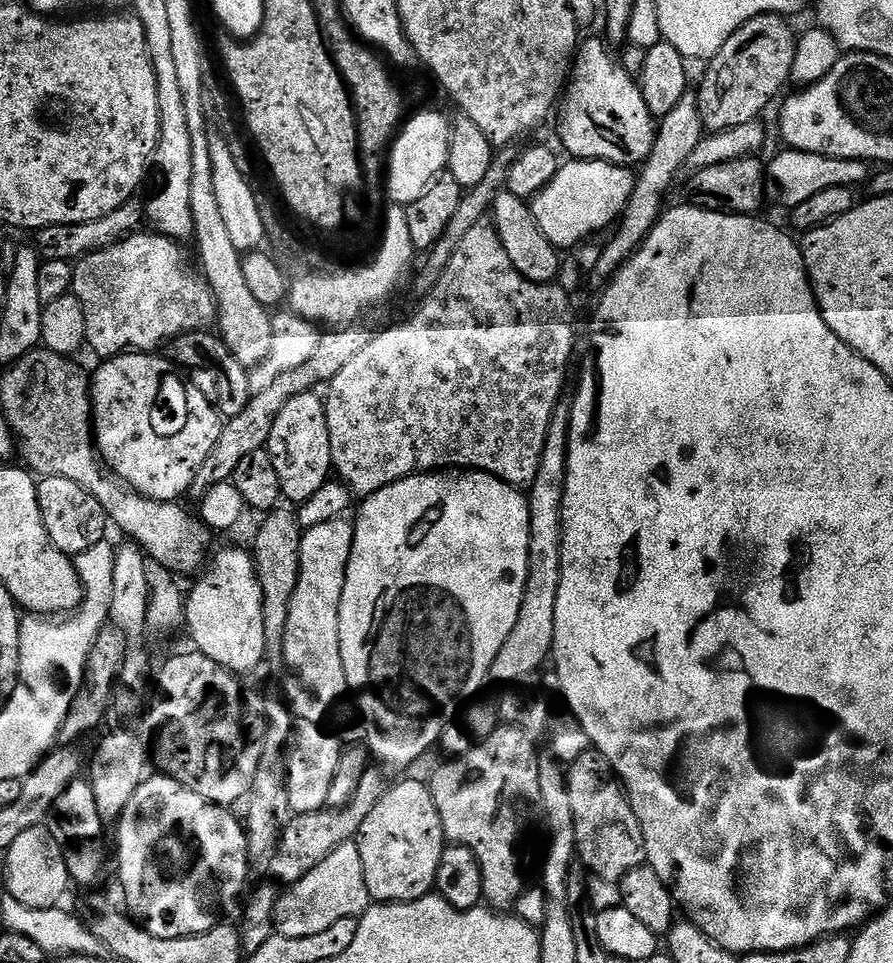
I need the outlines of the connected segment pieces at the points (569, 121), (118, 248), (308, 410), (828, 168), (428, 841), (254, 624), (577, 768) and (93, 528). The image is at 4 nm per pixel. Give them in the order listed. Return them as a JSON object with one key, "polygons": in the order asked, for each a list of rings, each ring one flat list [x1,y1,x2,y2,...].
{"polygons":[[[596,36,579,41,572,74,558,108,560,140,564,143,565,150,569,152,567,155,578,160,608,160,612,164,640,166,654,146,658,124,652,111,646,106,639,83,630,74,626,74,617,53,612,53,608,47,610,44,607,39,599,40]],[[157,232,142,233,132,233,102,251,81,257,73,267,71,295,78,298,85,311,85,345,92,348,102,360,131,350,150,352,159,349,156,347,160,344,171,342,187,332,211,329,218,320,212,288,195,267,192,269,188,265,180,249,183,247,170,236]],[[313,391,298,394,298,398,290,398,290,402,282,406,282,414,274,418,274,430,270,430,267,449,278,469,278,482,282,482,283,499,293,500,288,502,299,506,314,498,314,494,318,494,318,490,322,490,329,483,334,472,324,400]],[[785,147,766,164,766,196,769,201,781,204,785,210,802,206,814,194,822,194,822,190,830,190,834,186,852,188,860,184,867,185,870,179,870,168,865,161,834,158,817,152,807,152,797,148]],[[400,780,397,784,393,783,386,794,382,794,378,806,370,810,366,822,362,822,362,830,354,843,358,846,358,854,362,854,366,890,373,901,381,904,406,904,410,900,429,895,436,887,438,866,446,847,442,814,438,814,431,787,420,780]],[[222,549,213,560,211,557,207,561,206,571,200,578,192,589,187,589,184,602,186,632,196,643,195,651,218,662,228,672,254,671,266,660,266,626,262,626,264,599,251,551]],[[590,750,567,765,570,807,574,809,576,854,579,863,591,875,619,882,630,870,646,863,648,851,638,822,638,814,630,806,624,785,610,766,606,754]],[[45,476,36,485,38,494,38,510,42,510,42,522,46,526,46,534,50,534,50,542,58,546,67,556,81,556,90,546,105,543,104,531,110,528,108,515,102,510,98,498,90,494,90,490,82,490,78,482,70,482,70,478]]]}

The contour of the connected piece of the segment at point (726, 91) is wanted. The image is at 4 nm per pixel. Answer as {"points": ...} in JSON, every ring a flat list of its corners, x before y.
{"points":[[774,12,750,18,750,22,738,29,730,38,730,42,726,42,726,46,722,46,722,50,718,50,718,54,707,61,705,68,708,69,700,80,700,89,695,89,694,95,702,114,702,122,709,133,734,130,734,126,757,123,761,119,760,115,767,110,768,103,784,87,789,87,798,32,788,24,791,23,785,17]]}

